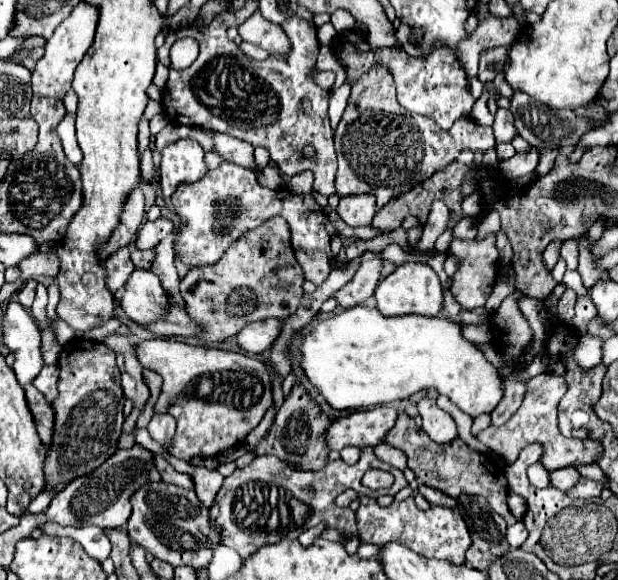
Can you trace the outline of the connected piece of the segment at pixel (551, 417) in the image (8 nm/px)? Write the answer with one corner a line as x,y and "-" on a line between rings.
543,373
543,375
529,379
525,399
523,399
521,407
515,411
515,415
499,427
489,425
487,429
479,431
477,439
483,445
487,445
491,451
501,455
509,465
515,463
519,451
529,443
541,443
545,447
545,455
543,455
541,463
551,471
561,469
561,467
597,463
597,457
601,457
601,445
597,445
597,441
569,439
569,437
561,435
561,431
557,429
557,405
561,401
561,397
565,395
565,389
567,389
565,377
559,377
559,375

